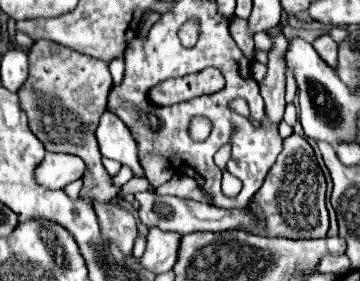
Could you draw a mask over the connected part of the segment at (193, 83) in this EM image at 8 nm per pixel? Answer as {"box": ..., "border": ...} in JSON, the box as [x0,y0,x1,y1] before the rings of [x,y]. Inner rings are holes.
{"box":[149,68,225,106],"border":[[[207,68],[199,74],[159,82],[149,90],[149,98],[157,106],[171,106],[175,102],[183,102],[201,94],[219,92],[223,86],[225,86],[223,74],[217,68]]]}

